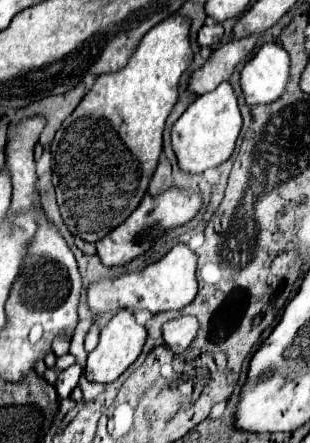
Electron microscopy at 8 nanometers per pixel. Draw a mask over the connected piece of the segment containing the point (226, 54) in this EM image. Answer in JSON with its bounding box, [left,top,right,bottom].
[189,34,257,96]

